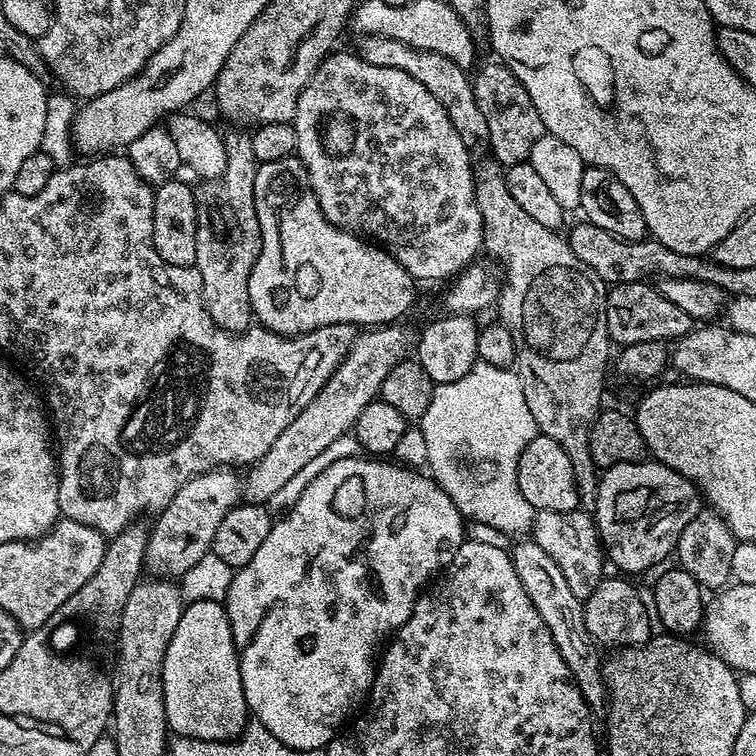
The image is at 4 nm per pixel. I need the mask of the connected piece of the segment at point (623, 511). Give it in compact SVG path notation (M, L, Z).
M648 463L616 464L603 469L594 495L594 519L602 547L607 559L624 572L647 573L655 563L673 555L686 522L702 508L701 493L692 481L665 464Z

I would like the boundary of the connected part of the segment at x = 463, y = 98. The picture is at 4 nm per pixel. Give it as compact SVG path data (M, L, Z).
M371 34L365 35L363 38L365 40L361 42L360 48L358 48L358 55L365 62L383 68L402 70L407 76L413 76L415 80L422 82L422 86L426 86L426 90L430 90L430 94L434 94L434 98L438 98L438 102L444 104L448 110L449 120L461 136L469 141L483 141L487 137L486 120L478 108L478 102L475 101L475 95L472 92L472 80L465 69L458 67L450 58L446 58L440 53L419 52L412 49L410 45L404 45L403 42L396 41L394 38Z

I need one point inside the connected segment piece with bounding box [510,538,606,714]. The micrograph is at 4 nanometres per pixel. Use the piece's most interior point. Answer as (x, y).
(545, 585)

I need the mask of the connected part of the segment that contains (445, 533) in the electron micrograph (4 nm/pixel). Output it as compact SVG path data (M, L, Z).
M376 458L363 459L336 460L329 468L322 469L301 490L296 505L292 504L286 514L281 515L273 523L270 534L266 534L266 542L262 542L262 546L258 546L258 554L254 554L254 558L250 558L250 562L245 568L235 569L227 594L228 621L232 627L233 642L238 649L242 686L249 713L255 717L258 723L266 726L266 730L270 734L274 734L274 738L278 738L278 742L282 742L287 748L298 750L301 754L308 754L315 748L327 749L328 743L341 731L342 725L345 723L343 720L348 715L351 717L357 711L356 704L365 703L366 697L371 693L372 682L376 679L378 649L395 633L396 629L401 628L407 622L412 613L412 607L416 604L416 597L437 573L447 569L448 563L452 561L454 554L466 539L465 517L461 516L460 511L454 506L454 502L440 489L435 479L429 478L427 475L425 475L426 477L420 476L424 474L397 466L392 462L384 464L388 462L381 462Z

